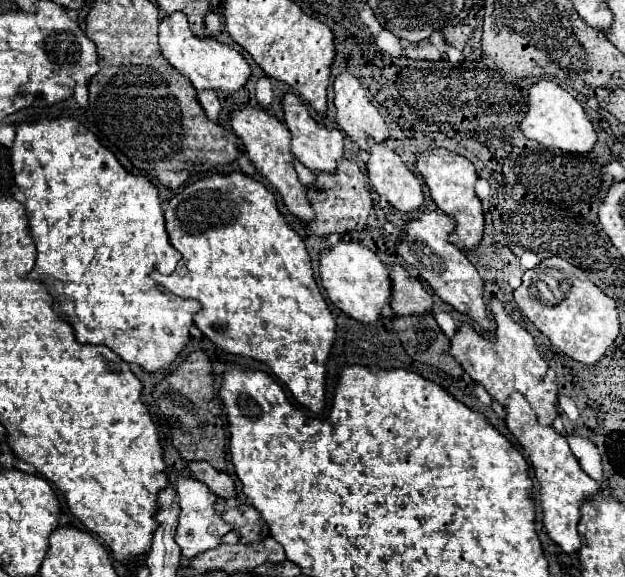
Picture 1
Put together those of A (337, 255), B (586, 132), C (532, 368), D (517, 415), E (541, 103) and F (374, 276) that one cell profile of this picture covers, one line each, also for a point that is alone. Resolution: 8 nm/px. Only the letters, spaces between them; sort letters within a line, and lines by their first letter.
A F
B E
C
D

